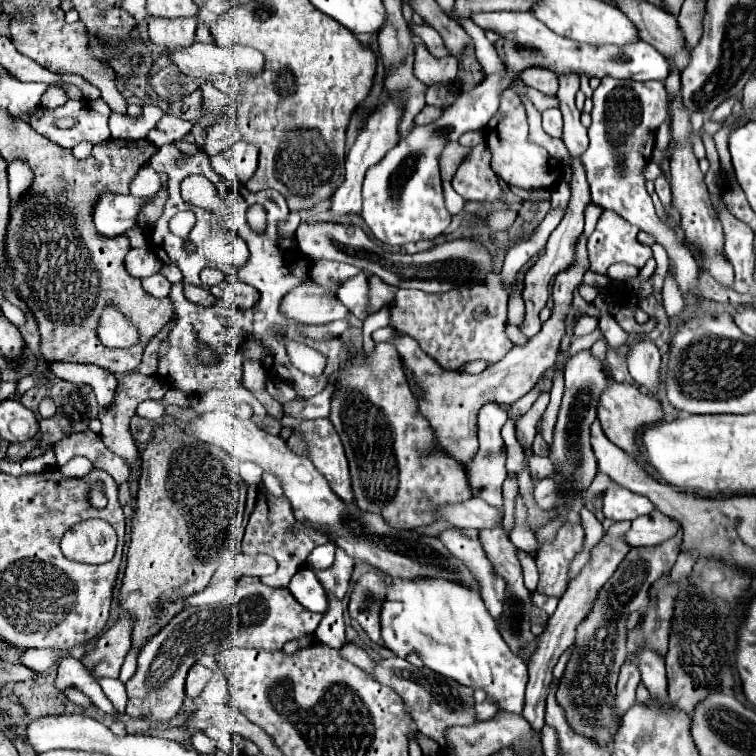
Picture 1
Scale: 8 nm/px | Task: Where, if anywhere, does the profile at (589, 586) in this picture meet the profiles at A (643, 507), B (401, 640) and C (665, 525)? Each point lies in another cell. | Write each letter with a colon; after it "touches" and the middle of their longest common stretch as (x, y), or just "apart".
A: touches (622, 520)
B: touches (525, 689)
C: touches (623, 536)

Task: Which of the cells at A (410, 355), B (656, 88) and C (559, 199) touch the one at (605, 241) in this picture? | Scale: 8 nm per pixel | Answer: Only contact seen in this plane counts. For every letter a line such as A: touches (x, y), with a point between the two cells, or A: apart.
A: touches (587, 252)
B: touches (623, 218)
C: apart

